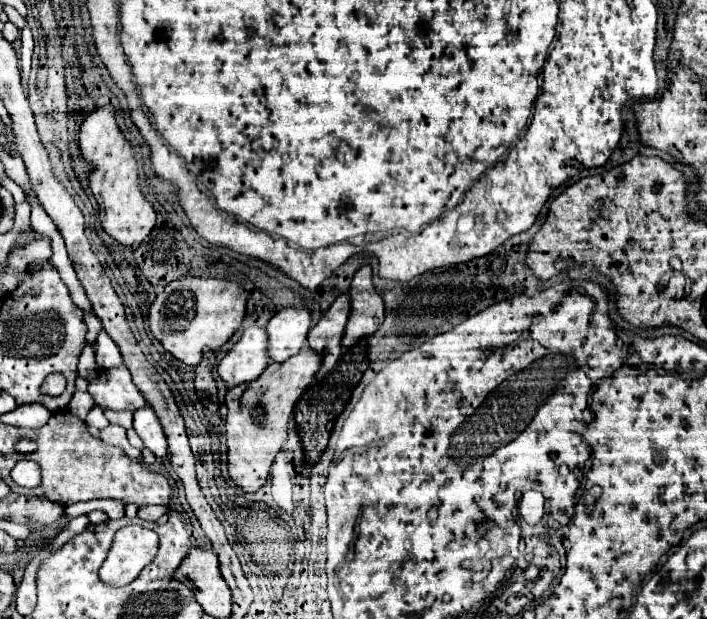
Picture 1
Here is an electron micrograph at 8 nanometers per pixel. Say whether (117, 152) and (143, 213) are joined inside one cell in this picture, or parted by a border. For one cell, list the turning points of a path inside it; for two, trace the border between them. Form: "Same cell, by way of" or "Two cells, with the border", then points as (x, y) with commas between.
Same cell, by way of (108, 190), (140, 222)

